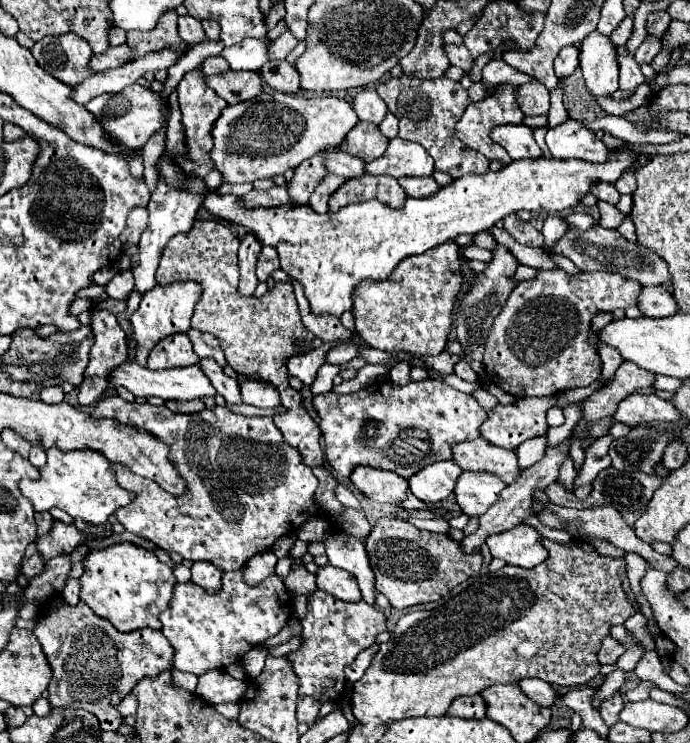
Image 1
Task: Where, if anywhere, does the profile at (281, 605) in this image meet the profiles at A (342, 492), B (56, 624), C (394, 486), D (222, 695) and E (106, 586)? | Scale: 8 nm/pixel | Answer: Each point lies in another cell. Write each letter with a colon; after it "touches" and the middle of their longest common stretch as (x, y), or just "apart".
A: apart
B: touches (170, 646)
C: apart
D: touches (211, 669)
E: touches (168, 607)

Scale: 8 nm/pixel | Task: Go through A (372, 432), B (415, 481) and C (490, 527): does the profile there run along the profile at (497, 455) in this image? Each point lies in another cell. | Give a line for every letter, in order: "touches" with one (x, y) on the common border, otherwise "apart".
A: touches (460, 442)
B: touches (457, 464)
C: touches (513, 480)

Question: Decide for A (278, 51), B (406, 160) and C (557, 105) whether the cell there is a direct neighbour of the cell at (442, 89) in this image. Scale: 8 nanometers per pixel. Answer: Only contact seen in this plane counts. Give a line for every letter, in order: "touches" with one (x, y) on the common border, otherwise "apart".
A: apart
B: touches (419, 145)
C: apart

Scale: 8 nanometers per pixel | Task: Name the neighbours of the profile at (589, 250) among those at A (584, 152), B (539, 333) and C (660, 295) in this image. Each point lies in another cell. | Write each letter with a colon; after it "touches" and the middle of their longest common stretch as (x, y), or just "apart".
A: apart
B: touches (615, 273)
C: touches (651, 285)

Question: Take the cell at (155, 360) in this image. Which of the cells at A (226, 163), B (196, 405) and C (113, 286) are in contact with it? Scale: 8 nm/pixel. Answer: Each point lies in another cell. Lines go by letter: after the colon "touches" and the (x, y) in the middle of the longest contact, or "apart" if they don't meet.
A: apart
B: apart
C: apart

